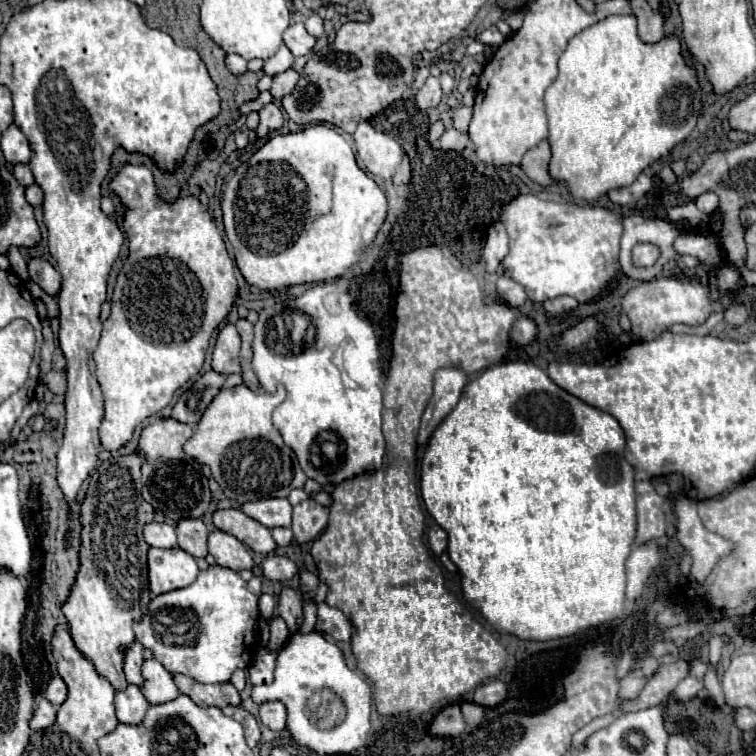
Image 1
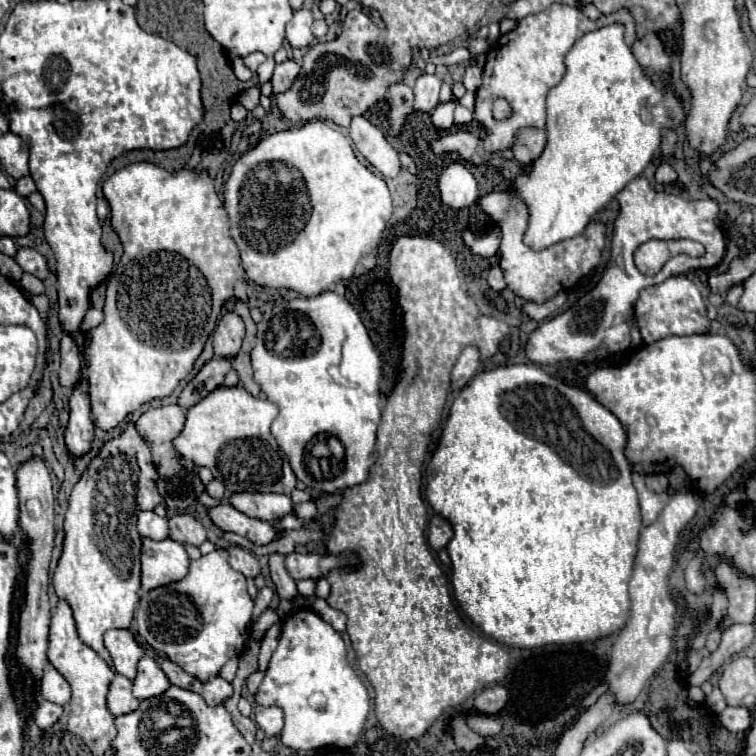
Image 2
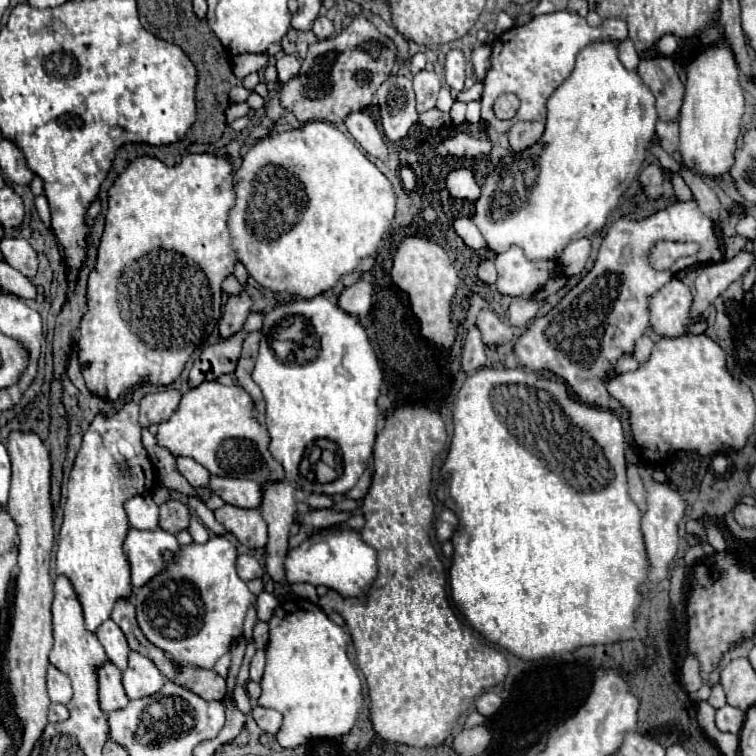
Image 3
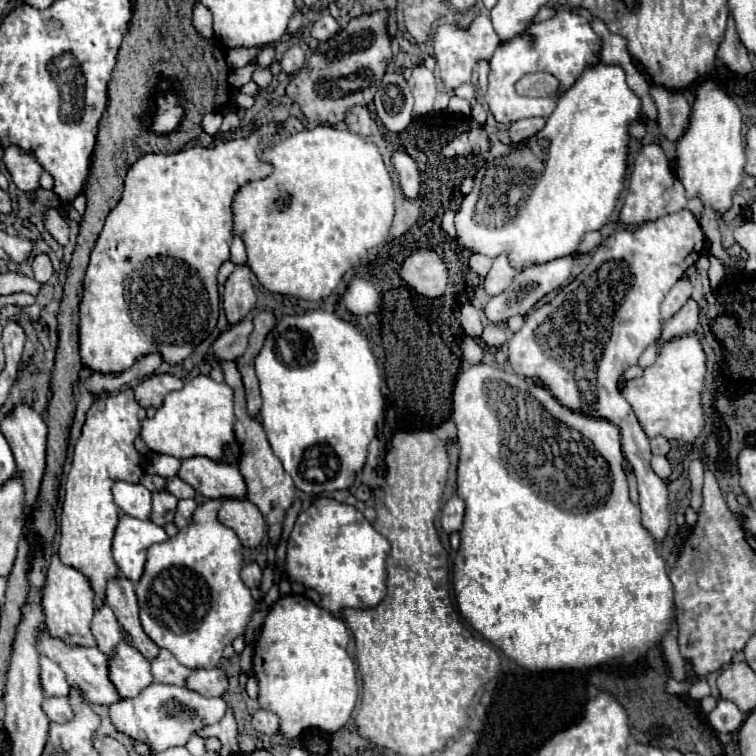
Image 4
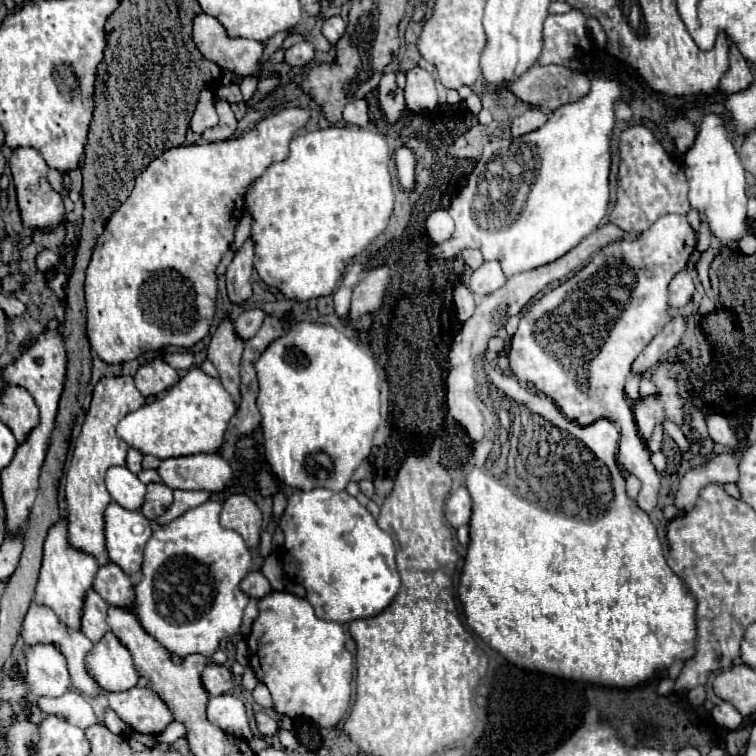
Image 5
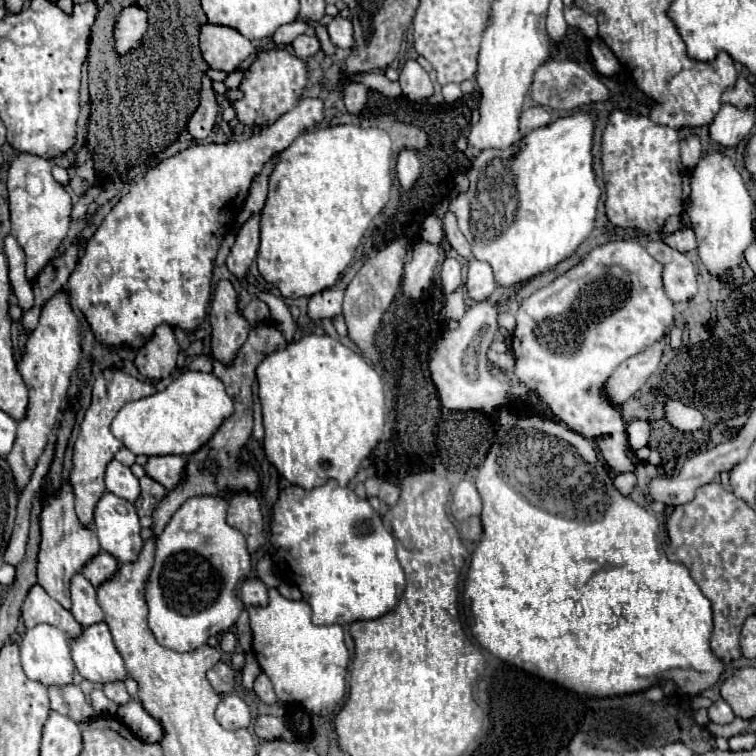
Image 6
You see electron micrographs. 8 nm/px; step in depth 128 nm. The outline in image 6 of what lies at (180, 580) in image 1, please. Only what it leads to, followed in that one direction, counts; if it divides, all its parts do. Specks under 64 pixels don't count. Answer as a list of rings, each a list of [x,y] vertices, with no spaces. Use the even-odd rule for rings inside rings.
[[[108,490],[94,508],[94,530],[98,534],[100,548],[112,554],[118,562],[136,560],[144,544],[134,506]]]

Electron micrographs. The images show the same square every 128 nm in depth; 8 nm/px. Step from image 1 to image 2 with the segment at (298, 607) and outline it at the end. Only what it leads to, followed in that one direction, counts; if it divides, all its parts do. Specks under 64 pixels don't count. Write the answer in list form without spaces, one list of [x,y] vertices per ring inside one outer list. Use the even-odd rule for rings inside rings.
[[[274,552],[268,556],[270,558],[270,576],[276,584],[276,592],[280,596],[280,604],[278,604],[278,614],[284,618],[290,610],[294,610],[296,606],[292,604],[292,598],[298,594],[296,590],[296,582],[292,580],[292,576],[288,574],[284,560],[286,556],[280,552]]]

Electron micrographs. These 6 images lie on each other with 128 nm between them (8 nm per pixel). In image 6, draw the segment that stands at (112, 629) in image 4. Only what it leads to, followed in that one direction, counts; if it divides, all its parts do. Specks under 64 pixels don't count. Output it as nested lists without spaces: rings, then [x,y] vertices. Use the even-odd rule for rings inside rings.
[[[74,574],[70,580],[70,596],[72,596],[72,616],[82,624],[96,624],[100,622],[102,616],[102,608],[98,606],[96,600],[96,590],[94,586],[82,576],[82,574]]]

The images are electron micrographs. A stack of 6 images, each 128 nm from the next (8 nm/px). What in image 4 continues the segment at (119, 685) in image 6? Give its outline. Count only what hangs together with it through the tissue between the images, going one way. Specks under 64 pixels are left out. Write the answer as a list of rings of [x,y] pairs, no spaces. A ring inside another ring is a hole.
[[[150,684],[134,698],[122,698],[110,704],[110,718],[118,732],[130,736],[132,740],[148,740],[152,748],[184,746],[194,730],[208,724],[216,724],[228,710],[224,698],[204,698],[198,692],[168,684]]]

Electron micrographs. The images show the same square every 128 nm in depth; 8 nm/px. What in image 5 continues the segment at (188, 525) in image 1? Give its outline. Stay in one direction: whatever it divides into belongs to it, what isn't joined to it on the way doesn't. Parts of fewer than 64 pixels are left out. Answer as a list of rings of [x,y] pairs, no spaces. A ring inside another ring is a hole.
[[[154,482],[146,484],[146,502],[140,508],[140,512],[148,520],[154,520],[166,512],[166,508],[172,504],[172,500],[174,500],[174,496],[172,496],[172,490],[168,486],[154,484]]]

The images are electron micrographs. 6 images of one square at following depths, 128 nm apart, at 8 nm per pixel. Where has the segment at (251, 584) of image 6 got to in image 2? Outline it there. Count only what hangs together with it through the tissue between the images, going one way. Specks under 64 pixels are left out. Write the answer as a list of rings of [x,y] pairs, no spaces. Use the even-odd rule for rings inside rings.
[[[240,546],[230,548],[230,564],[238,572],[242,572],[246,578],[256,578],[260,574],[260,564],[258,564],[256,556]]]

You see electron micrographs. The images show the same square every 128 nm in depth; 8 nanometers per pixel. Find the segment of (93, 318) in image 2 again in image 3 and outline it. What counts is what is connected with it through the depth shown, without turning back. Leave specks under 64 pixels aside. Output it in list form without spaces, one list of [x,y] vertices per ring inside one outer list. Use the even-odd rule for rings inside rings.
[[[76,348],[72,350],[72,360],[68,362],[68,378],[72,380],[72,384],[82,392],[82,394],[90,394],[90,390],[86,388],[86,382],[84,382],[84,378],[82,378],[82,372],[80,372],[80,366],[78,366],[78,356],[76,356]]]

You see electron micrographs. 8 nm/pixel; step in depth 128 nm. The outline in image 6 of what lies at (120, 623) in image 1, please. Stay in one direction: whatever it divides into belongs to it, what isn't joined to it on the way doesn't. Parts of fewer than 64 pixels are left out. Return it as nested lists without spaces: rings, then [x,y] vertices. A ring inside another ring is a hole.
[[[104,370],[104,376],[98,376],[92,388],[92,404],[86,410],[86,416],[80,424],[80,434],[74,444],[74,468],[70,472],[70,484],[76,496],[76,512],[84,526],[92,524],[92,512],[100,496],[104,494],[104,470],[106,464],[114,458],[114,454],[124,446],[114,434],[110,432],[110,422],[114,420],[116,412],[128,402],[138,400],[140,396],[150,396],[156,392],[156,382],[152,380],[138,380],[134,376],[128,376],[122,370]]]

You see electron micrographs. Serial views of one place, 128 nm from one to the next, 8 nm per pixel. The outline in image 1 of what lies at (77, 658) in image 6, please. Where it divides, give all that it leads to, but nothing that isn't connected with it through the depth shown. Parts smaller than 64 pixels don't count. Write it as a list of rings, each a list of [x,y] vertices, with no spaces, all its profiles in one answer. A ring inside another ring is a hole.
[[[154,658],[144,660],[142,678],[144,678],[142,694],[150,704],[164,704],[180,694],[172,680],[172,674]]]

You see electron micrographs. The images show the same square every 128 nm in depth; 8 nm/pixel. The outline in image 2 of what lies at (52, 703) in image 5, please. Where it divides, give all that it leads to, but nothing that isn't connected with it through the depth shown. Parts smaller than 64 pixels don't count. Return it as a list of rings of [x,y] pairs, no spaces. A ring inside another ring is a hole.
[[[43,701],[35,710],[33,719],[36,720],[36,724],[38,724],[42,730],[46,730],[46,728],[50,728],[60,716],[62,716],[62,706]]]

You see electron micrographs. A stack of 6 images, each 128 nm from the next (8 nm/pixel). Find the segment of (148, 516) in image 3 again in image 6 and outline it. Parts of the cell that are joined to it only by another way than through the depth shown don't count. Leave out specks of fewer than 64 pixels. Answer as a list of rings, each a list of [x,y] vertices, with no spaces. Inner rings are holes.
[[[112,460],[106,468],[106,490],[120,498],[126,498],[128,502],[134,502],[140,496],[138,478],[130,472],[128,466],[120,464],[118,460]]]

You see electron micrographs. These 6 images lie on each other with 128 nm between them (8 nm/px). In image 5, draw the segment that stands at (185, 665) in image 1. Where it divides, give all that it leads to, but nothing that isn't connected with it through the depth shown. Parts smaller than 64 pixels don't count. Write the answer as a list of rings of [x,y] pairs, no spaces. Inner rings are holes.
[[[208,500],[196,508],[186,510],[180,518],[156,530],[144,550],[142,578],[136,584],[136,612],[146,632],[150,632],[164,648],[178,656],[188,656],[194,652],[212,656],[222,640],[230,640],[240,634],[240,622],[248,596],[240,592],[240,580],[248,574],[252,566],[250,552],[238,532],[220,526],[222,504]]]

